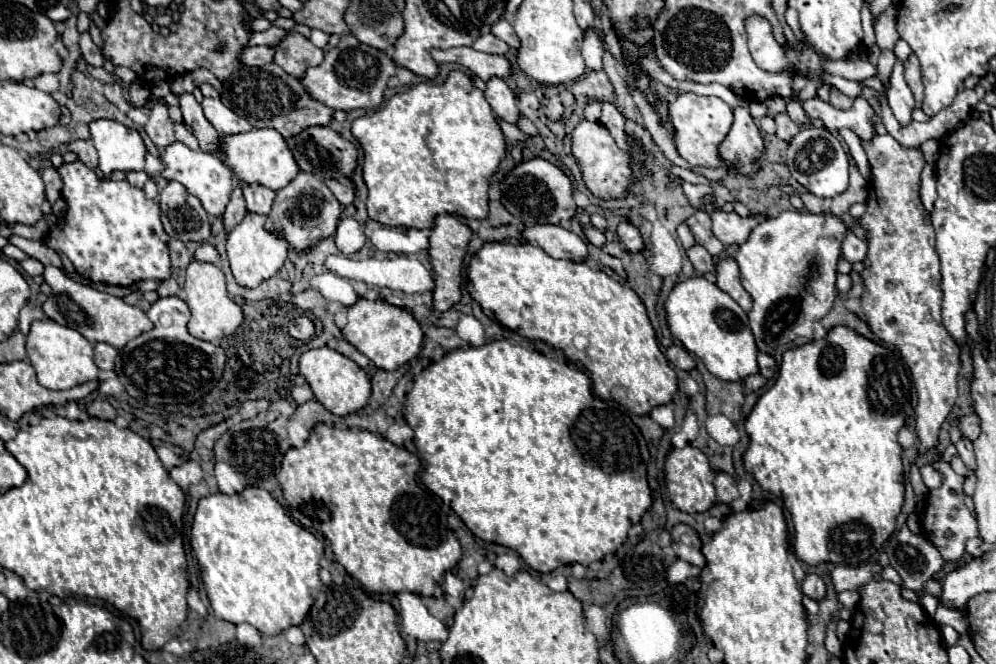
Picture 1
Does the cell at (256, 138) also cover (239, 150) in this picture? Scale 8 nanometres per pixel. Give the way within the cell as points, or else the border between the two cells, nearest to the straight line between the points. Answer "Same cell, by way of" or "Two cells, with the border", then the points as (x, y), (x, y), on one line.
Same cell, by way of (246, 141)

